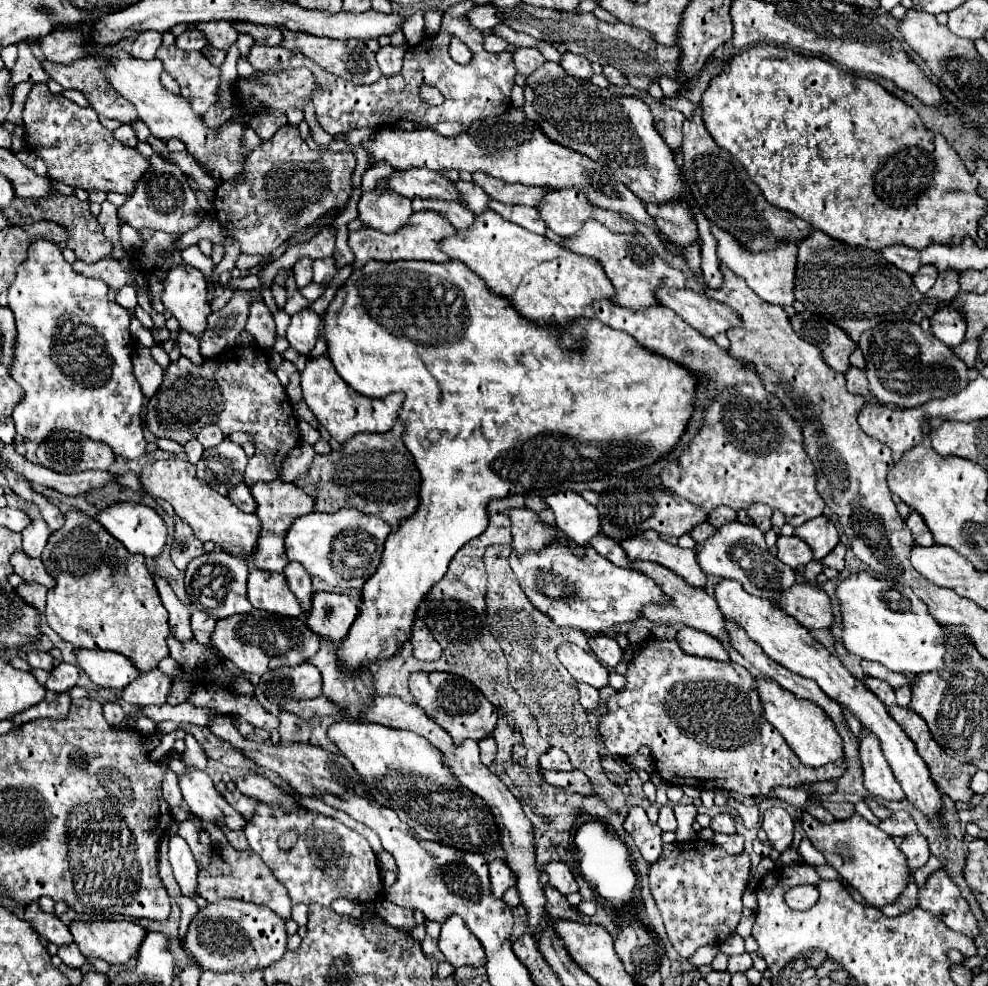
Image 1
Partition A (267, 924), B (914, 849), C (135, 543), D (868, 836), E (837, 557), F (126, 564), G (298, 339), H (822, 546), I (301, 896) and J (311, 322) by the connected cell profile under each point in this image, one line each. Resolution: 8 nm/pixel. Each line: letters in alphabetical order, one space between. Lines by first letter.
A
B
C
D
E
F
G J
H
I

